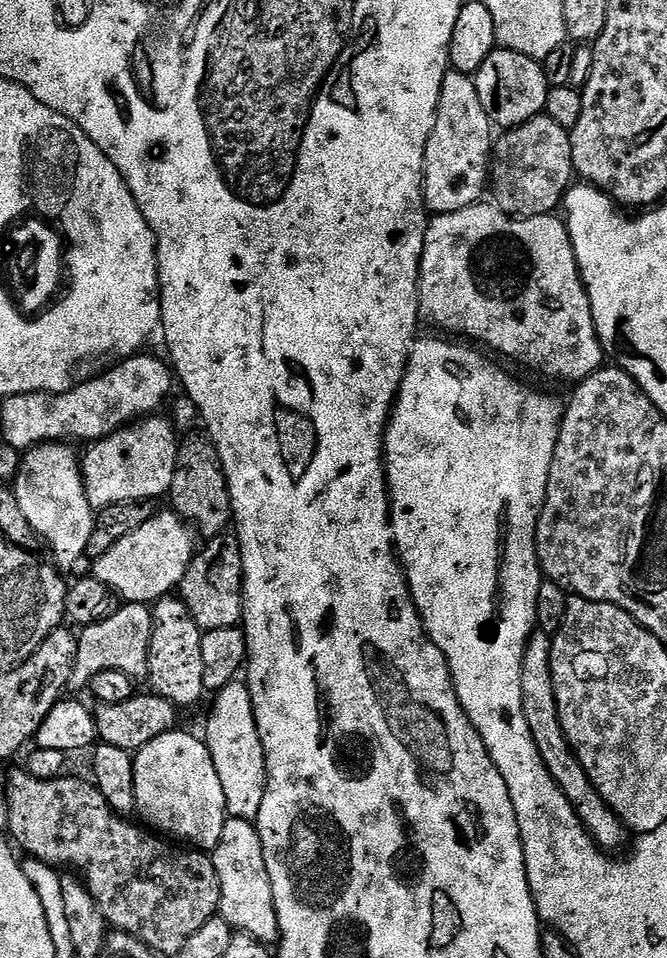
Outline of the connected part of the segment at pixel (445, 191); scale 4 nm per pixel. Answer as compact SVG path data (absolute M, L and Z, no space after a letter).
M448 71L442 82L436 125L426 146L424 159L424 203L429 213L457 212L477 203L483 197L480 195L483 194L484 187L487 189L490 184L490 165L494 155L492 131L494 131L494 125L482 106L482 98L476 89L475 79L469 73L467 76L464 72Z

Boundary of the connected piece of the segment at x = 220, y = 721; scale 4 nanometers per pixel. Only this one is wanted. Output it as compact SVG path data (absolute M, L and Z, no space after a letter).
M233 682L228 684L221 692L215 693L212 704L212 713L208 716L208 725L202 731L202 739L208 745L210 758L214 762L214 770L218 770L218 778L222 781L222 790L226 794L226 806L229 817L233 820L251 820L258 818L258 810L262 810L262 798L266 794L268 785L268 771L264 747L258 734L258 722L254 718L252 695L247 683Z

